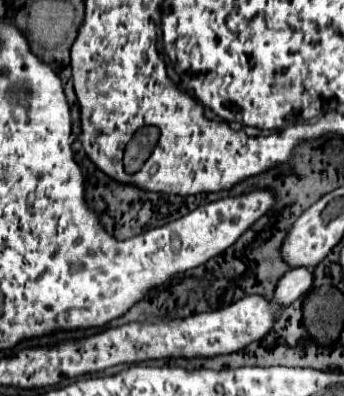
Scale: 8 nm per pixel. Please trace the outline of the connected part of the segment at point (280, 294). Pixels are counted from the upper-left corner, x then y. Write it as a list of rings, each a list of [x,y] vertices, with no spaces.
[[[303,266],[303,268],[293,268],[289,270],[277,284],[273,300],[277,300],[281,306],[289,306],[297,298],[305,296],[313,288],[313,268]]]

